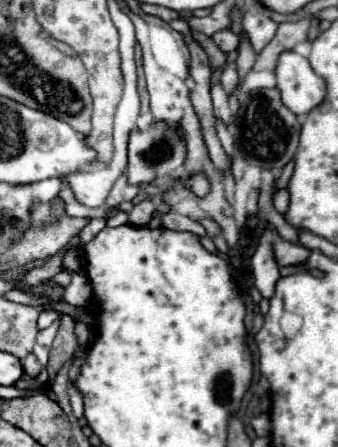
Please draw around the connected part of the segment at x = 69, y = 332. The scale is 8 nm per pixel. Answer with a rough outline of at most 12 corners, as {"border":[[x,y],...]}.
{"border":[[63,315],[49,363],[49,383],[79,349],[73,317]]}

